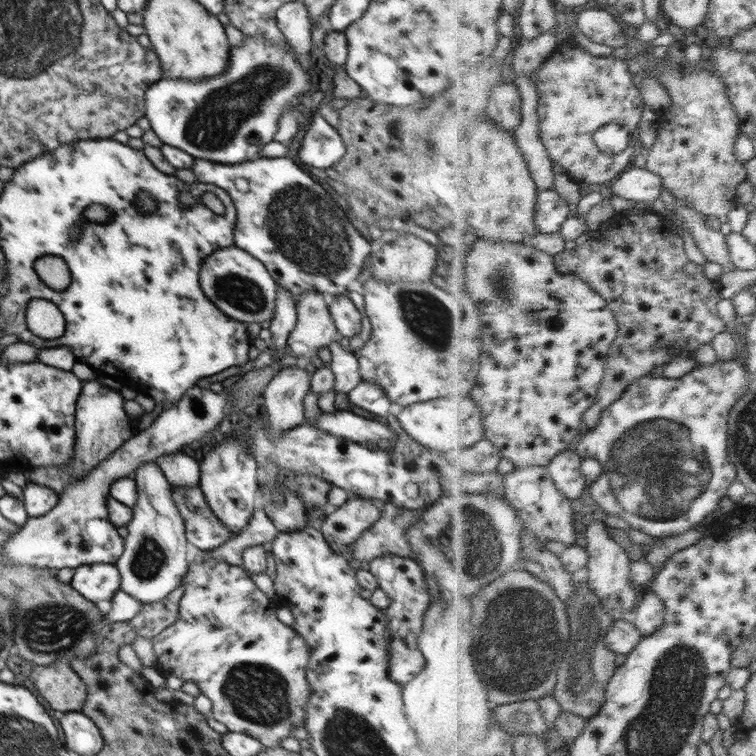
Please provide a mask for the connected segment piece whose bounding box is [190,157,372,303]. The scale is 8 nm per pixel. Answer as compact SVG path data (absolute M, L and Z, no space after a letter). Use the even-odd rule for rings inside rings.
M262 158L260 160L252 160L252 162L244 162L244 164L220 164L212 162L210 160L204 159L195 159L194 164L192 164L190 171L194 173L196 177L196 182L211 184L217 187L224 189L230 196L230 199L233 201L235 210L237 211L237 224L235 225L235 230L233 233L234 236L234 245L246 252L250 253L252 256L255 256L257 260L260 260L260 263L268 270L272 279L276 281L277 286L284 288L292 298L294 302L298 302L298 298L304 294L304 292L310 292L310 290L316 290L318 294L333 294L334 296L338 295L347 295L348 286L352 284L353 280L359 276L360 272L363 270L363 265L368 260L368 256L372 255L371 244L363 238L354 228L354 226L345 218L344 212L341 207L334 202L334 198L330 196L330 193L327 193L324 187L320 186L318 182L314 182L294 160L290 158Z

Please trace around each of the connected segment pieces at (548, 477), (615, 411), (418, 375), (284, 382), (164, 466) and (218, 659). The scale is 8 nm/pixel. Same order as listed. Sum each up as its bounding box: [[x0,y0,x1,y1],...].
[[505,466,576,546],[575,356,752,539],[354,280,483,406],[259,367,311,433],[154,452,200,488],[152,550,311,748]]

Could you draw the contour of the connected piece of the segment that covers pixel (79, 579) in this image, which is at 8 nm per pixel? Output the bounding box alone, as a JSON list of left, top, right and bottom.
[71,563,122,603]

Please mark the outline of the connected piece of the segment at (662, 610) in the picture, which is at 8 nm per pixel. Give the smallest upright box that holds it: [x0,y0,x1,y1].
[634,592,667,637]

